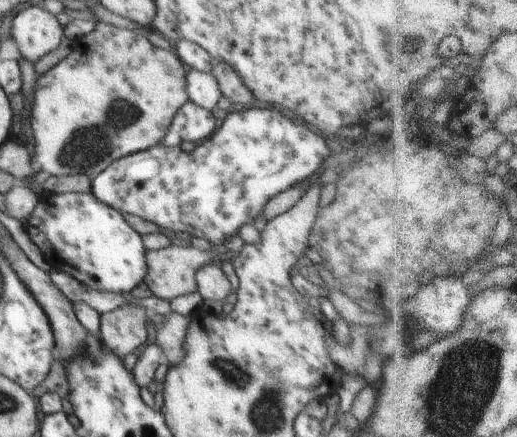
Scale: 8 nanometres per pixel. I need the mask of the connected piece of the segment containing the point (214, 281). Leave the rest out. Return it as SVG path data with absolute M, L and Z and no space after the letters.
M207 263L195 274L197 291L204 300L225 300L233 298L232 286L219 264Z

